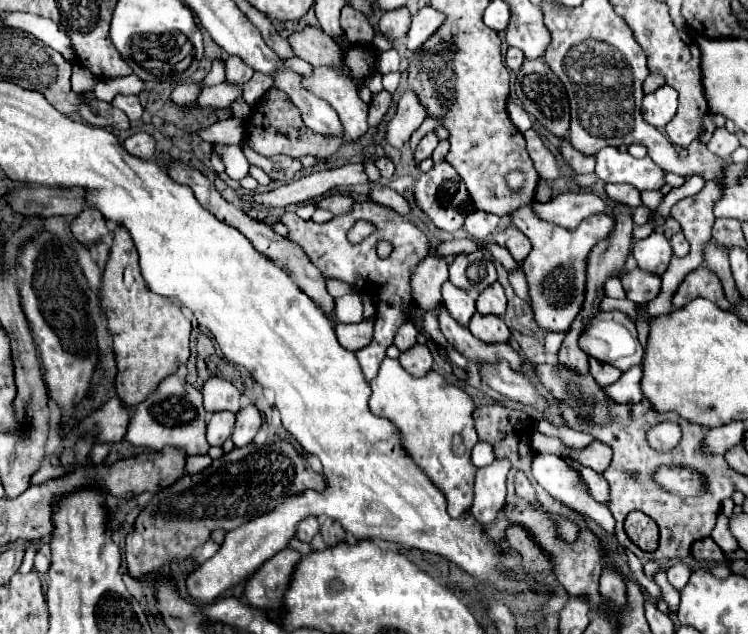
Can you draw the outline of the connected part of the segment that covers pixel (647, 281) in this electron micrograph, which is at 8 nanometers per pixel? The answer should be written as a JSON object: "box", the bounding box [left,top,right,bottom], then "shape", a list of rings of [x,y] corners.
{"box":[620,269,662,305],"shape":[[[634,269],[632,273],[622,275],[620,281],[626,289],[628,299],[638,305],[652,301],[660,293],[660,285],[662,285],[660,275],[654,275],[654,273],[642,271],[642,269]]]}

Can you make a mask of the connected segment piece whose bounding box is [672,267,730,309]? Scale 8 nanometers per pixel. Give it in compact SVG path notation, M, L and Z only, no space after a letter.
M698 267L694 273L686 275L686 279L678 287L672 303L676 309L680 309L696 297L704 297L704 299L716 303L720 309L730 309L730 303L724 297L720 279L706 267Z

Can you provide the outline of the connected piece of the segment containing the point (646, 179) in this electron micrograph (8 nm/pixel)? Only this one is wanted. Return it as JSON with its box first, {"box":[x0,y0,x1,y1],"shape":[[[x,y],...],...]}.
{"box":[596,146,666,191],"shape":[[[613,146],[596,153],[596,173],[604,183],[630,183],[638,191],[660,190],[666,183],[662,169],[650,157],[636,159]]]}

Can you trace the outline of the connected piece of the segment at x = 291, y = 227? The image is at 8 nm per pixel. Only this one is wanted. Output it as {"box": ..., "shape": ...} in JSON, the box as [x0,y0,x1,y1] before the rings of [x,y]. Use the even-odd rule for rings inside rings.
{"box":[282,201,430,381],"shape":[[[374,201],[356,203],[350,215],[338,215],[332,221],[322,223],[322,225],[314,221],[304,221],[292,211],[282,215],[282,223],[288,227],[286,237],[306,253],[306,257],[322,271],[324,277],[340,279],[348,283],[354,291],[370,295],[370,299],[374,301],[376,305],[374,339],[368,347],[356,353],[366,381],[372,381],[378,375],[380,363],[386,357],[386,349],[392,345],[392,339],[396,335],[396,329],[402,325],[402,319],[410,321],[414,317],[414,299],[412,299],[412,289],[410,289],[412,273],[410,271],[414,271],[420,265],[420,261],[430,253],[428,237],[414,223],[410,223],[406,217],[396,213],[392,207],[378,205]],[[356,209],[358,209],[358,215],[356,215]],[[358,219],[374,223],[376,233],[372,233],[370,237],[366,237],[360,243],[350,243],[346,233]],[[378,241],[392,243],[392,253],[388,259],[380,259],[376,255]],[[394,279],[398,279],[398,287],[394,287]]]}

